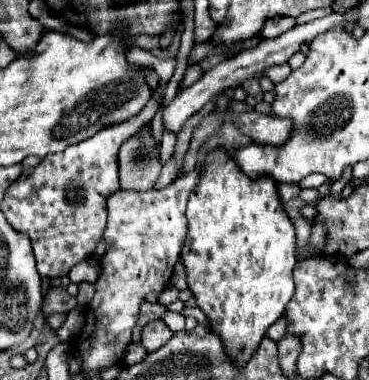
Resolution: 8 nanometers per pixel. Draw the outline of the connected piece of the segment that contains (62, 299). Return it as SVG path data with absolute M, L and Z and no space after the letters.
M49 288L49 292L45 294L45 298L43 298L43 306L41 306L41 312L45 314L45 316L51 316L51 314L55 314L55 312L69 312L69 310L73 310L77 306L77 302L73 302L73 298L71 296L67 296L67 292L65 290L61 290L61 288Z

